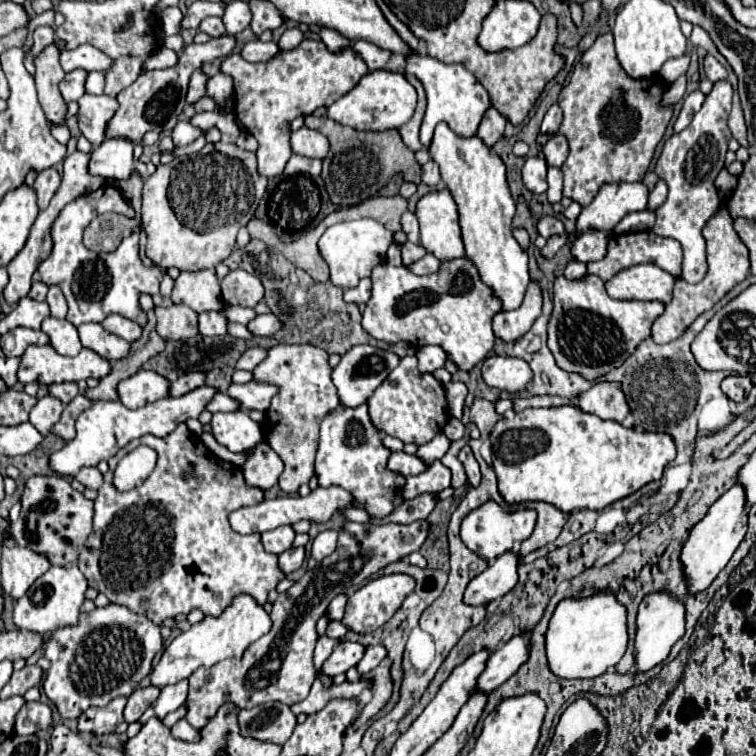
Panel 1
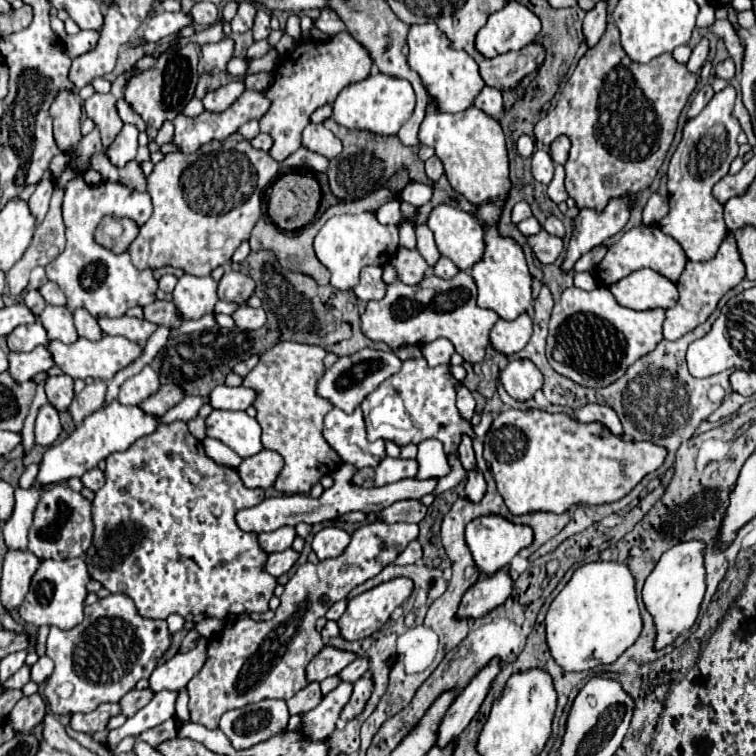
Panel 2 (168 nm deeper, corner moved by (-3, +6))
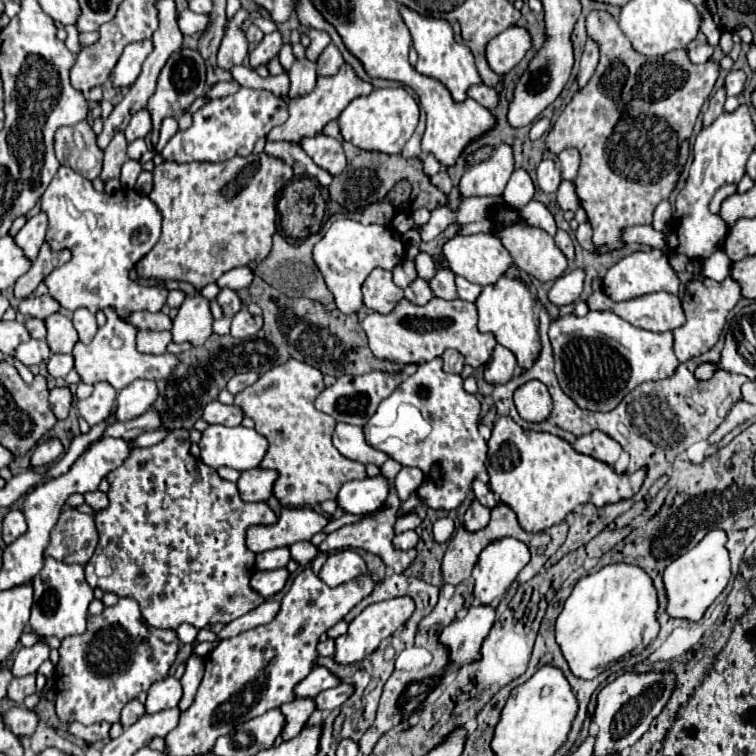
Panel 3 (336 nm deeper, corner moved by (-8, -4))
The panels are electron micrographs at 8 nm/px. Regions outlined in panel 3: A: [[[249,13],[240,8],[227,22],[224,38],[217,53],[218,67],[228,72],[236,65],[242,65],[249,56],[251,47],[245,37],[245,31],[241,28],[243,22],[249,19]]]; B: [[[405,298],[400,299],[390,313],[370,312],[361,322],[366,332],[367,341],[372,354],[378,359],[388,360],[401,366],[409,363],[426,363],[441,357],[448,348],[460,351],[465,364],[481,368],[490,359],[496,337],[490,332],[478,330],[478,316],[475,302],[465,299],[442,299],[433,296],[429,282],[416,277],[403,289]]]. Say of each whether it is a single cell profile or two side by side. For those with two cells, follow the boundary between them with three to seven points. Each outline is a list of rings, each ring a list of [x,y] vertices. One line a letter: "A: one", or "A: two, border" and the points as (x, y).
A: one
B: two, border (433, 296), (423, 304), (416, 304), (404, 298)

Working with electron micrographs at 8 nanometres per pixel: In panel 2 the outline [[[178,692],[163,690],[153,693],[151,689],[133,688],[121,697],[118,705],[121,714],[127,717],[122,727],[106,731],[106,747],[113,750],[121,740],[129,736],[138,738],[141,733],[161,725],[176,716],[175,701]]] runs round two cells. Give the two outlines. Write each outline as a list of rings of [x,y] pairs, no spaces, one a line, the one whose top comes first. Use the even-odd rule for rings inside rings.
[[[133,688],[131,691],[127,692],[126,695],[121,697],[121,700],[118,701],[118,705],[121,708],[121,714],[125,717],[133,717],[139,709],[145,707],[149,701],[153,698],[153,691],[151,689],[136,689]]]
[[[163,690],[153,694],[153,698],[145,707],[139,709],[133,717],[127,718],[122,727],[106,731],[106,747],[113,750],[121,740],[129,736],[138,738],[141,733],[161,725],[169,718],[176,716],[175,701],[178,692]]]

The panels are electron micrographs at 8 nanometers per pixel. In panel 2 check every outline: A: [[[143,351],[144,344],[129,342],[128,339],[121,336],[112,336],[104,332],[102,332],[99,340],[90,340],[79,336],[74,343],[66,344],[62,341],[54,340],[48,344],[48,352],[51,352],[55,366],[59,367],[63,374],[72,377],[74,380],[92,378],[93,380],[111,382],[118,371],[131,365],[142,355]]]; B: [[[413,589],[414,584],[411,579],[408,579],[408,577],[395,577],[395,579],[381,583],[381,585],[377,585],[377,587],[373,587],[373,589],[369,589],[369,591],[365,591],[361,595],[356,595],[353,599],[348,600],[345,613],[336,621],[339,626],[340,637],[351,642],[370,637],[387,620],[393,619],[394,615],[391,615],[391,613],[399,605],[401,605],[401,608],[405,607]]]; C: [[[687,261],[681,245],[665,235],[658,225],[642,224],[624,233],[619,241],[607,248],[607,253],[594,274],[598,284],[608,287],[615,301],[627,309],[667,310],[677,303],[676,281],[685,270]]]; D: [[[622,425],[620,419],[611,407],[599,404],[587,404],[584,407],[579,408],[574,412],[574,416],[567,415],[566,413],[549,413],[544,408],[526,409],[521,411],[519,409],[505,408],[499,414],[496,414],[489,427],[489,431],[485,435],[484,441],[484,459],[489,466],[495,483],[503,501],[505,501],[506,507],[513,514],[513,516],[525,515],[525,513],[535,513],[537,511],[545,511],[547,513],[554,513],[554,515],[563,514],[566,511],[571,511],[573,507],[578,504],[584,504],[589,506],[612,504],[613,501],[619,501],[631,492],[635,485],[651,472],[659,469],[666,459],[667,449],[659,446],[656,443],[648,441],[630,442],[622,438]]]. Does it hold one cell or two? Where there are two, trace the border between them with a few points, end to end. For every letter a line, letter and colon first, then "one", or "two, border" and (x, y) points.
A: one
B: one
C: two, border (675, 283), (650, 268), (641, 268), (634, 270), (607, 286)
D: two, border (573, 417), (583, 423), (599, 422), (610, 432), (621, 436)

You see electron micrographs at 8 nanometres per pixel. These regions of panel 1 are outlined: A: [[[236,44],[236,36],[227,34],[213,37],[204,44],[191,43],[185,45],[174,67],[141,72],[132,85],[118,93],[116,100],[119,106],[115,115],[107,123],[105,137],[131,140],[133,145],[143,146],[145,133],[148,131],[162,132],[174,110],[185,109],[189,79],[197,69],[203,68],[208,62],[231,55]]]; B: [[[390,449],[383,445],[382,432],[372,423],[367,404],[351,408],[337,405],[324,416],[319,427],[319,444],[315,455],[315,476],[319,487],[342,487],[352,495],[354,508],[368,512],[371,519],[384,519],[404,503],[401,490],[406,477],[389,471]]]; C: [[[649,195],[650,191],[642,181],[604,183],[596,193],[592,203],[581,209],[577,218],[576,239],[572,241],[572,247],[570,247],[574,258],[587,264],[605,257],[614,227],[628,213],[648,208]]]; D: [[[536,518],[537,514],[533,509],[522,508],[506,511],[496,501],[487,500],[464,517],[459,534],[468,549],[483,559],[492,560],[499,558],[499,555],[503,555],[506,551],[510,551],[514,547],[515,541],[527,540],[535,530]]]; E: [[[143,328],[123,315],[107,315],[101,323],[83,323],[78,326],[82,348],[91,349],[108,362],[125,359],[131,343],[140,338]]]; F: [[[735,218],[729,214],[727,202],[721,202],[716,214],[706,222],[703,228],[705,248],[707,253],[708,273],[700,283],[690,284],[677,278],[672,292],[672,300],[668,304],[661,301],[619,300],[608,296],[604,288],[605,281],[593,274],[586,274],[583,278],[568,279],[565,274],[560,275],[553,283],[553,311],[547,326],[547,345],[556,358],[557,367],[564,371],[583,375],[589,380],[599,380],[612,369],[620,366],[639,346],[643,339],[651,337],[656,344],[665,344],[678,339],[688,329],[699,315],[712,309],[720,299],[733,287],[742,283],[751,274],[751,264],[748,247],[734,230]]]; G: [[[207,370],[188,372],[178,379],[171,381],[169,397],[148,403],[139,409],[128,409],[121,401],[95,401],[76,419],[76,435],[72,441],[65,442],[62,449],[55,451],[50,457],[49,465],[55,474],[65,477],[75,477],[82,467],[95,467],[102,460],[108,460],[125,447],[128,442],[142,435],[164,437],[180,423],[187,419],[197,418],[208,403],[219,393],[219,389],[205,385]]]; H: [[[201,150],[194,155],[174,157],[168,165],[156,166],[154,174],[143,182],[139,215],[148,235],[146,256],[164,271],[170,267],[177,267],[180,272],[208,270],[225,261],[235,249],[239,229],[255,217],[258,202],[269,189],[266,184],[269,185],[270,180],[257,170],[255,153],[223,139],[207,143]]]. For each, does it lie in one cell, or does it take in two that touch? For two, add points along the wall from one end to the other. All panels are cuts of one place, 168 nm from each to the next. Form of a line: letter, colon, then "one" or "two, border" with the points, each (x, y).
A: one
B: one
C: two, border (612, 232), (589, 228), (577, 234)
D: one
E: two, border (100, 324), (108, 331), (125, 338), (130, 343)
F: two, border (665, 304), (664, 310), (651, 324), (650, 335)
G: two, border (204, 385), (202, 384), (179, 396), (169, 396)
H: one

